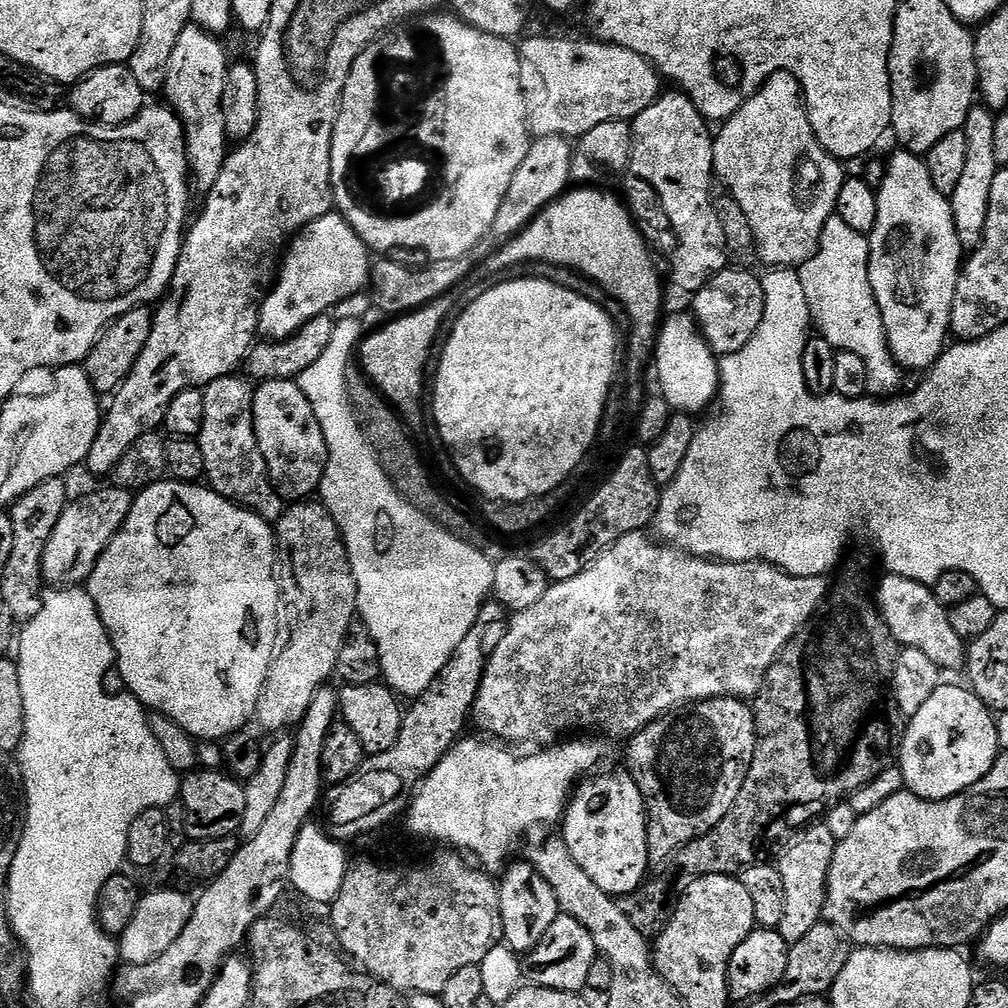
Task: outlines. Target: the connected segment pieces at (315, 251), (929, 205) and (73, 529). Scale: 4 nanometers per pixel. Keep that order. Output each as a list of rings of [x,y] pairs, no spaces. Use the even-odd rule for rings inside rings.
[[[339,211],[327,212],[292,237],[282,256],[278,279],[260,307],[260,332],[269,341],[290,338],[306,322],[331,313],[335,304],[356,296],[370,284],[370,249]]]
[[[896,150],[886,160],[887,172],[876,193],[878,222],[868,236],[870,286],[882,310],[888,345],[901,368],[927,370],[940,359],[950,340],[954,294],[962,271],[962,245],[955,226],[951,199],[934,186],[927,163],[917,153]]]
[[[111,486],[100,488],[81,500],[73,499],[67,510],[58,518],[54,534],[44,551],[44,579],[52,586],[83,585],[94,570],[98,558],[110,546],[110,542],[120,532],[132,509],[133,493],[127,488]]]

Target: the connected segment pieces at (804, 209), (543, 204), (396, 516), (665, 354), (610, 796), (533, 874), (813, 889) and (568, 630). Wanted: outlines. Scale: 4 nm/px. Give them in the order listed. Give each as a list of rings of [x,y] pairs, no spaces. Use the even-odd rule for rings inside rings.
[[[776,72],[732,117],[723,121],[719,128],[712,141],[712,166],[715,175],[724,179],[724,184],[728,187],[725,189],[738,202],[738,206],[742,206],[742,214],[746,214],[750,230],[754,230],[757,257],[761,261],[764,259],[772,268],[799,269],[818,250],[822,230],[836,211],[838,194],[842,194],[846,173],[845,165],[836,157],[827,155],[816,143],[810,126],[808,107],[804,104],[804,91],[800,88],[798,78],[789,72]],[[803,156],[809,156],[812,160],[821,159],[820,189],[816,192],[816,200],[810,201],[808,205],[796,201],[796,167]]]
[[[542,136],[529,143],[526,158],[522,158],[522,166],[518,166],[510,182],[510,190],[506,190],[506,198],[502,198],[502,206],[498,208],[498,218],[494,218],[492,223],[492,231],[481,238],[474,250],[475,255],[495,257],[503,244],[524,231],[552,201],[564,195],[572,180],[573,151],[573,141],[567,136]]]
[[[352,316],[346,317],[345,320],[337,319],[334,338],[330,340],[330,346],[326,346],[322,358],[318,358],[318,362],[314,362],[314,366],[310,366],[310,370],[306,370],[300,375],[298,383],[302,394],[306,394],[306,398],[310,398],[310,406],[314,406],[314,414],[318,418],[318,422],[322,426],[322,434],[326,438],[328,465],[318,489],[318,496],[324,507],[328,509],[329,514],[334,518],[336,525],[340,527],[344,544],[348,548],[350,566],[356,583],[356,610],[359,619],[368,627],[374,642],[378,646],[383,683],[387,684],[396,693],[397,697],[415,698],[424,693],[426,686],[430,686],[430,682],[434,682],[434,678],[438,674],[442,674],[442,666],[446,666],[446,662],[450,662],[454,650],[458,650],[458,645],[462,643],[462,638],[466,638],[466,634],[470,634],[470,626],[474,626],[481,606],[489,599],[492,583],[494,582],[494,564],[491,559],[488,561],[484,557],[485,553],[481,549],[470,546],[464,540],[459,540],[458,537],[446,531],[445,528],[440,527],[436,521],[431,520],[430,517],[417,510],[414,505],[409,504],[397,492],[396,485],[393,484],[392,479],[384,471],[384,467],[380,465],[380,459],[376,457],[376,452],[372,449],[372,443],[368,441],[366,434],[360,429],[360,423],[356,421],[356,415],[352,409],[352,403],[348,400],[348,370],[354,360],[354,350],[359,349],[365,332],[366,328],[363,328]]]
[[[691,315],[670,316],[663,321],[654,353],[654,372],[656,368],[660,375],[659,391],[677,413],[697,414],[711,400],[713,403],[717,399],[720,390],[720,360]]]
[[[627,771],[603,772],[577,783],[564,809],[562,835],[582,871],[608,896],[619,898],[638,890],[649,875],[648,811]]]
[[[509,863],[498,880],[504,927],[503,943],[517,954],[527,954],[534,950],[534,946],[538,946],[538,942],[542,942],[542,934],[550,930],[554,918],[561,915],[561,911],[554,898],[554,890],[550,890],[550,882],[546,882],[546,878],[542,878],[542,874],[538,874],[532,864],[516,863]]]
[[[816,822],[795,833],[791,843],[779,853],[781,856],[780,860],[778,856],[778,867],[782,882],[786,885],[786,910],[782,914],[778,930],[789,946],[798,942],[798,938],[803,938],[808,931],[814,930],[816,924],[824,920],[830,862],[834,858],[837,843],[834,834],[830,834],[827,823]]]
[[[644,532],[626,534],[626,538],[614,542],[612,549],[601,554],[590,567],[582,570],[582,574],[549,583],[546,594],[542,594],[542,599],[534,602],[530,610],[517,612],[509,619],[502,642],[498,642],[494,654],[490,654],[488,665],[482,674],[482,686],[478,686],[478,698],[472,707],[471,723],[476,723],[484,731],[481,733],[508,746],[548,746],[569,734],[596,732],[601,732],[596,733],[601,737],[631,738],[660,716],[698,700],[713,700],[719,696],[755,697],[764,684],[768,668],[779,658],[781,650],[824,607],[830,592],[830,584],[827,584],[829,581],[823,576],[791,576],[789,572],[783,572],[763,560],[727,564],[725,560],[689,556],[681,548],[673,548],[664,542],[655,543],[652,544],[651,538]]]

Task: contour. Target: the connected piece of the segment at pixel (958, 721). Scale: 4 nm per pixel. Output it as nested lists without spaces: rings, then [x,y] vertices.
[[[941,683],[940,687],[926,698],[922,710],[908,721],[904,741],[898,744],[898,766],[902,770],[907,791],[927,800],[945,800],[959,792],[965,792],[978,782],[994,766],[1002,749],[999,746],[997,717],[982,703],[971,687],[959,688],[956,684]]]

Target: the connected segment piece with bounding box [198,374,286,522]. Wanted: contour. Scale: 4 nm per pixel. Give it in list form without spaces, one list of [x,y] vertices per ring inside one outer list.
[[[244,374],[223,376],[214,382],[205,384],[202,389],[205,397],[202,430],[198,439],[202,458],[206,462],[204,474],[207,487],[217,492],[222,498],[239,504],[241,508],[250,509],[254,514],[261,516],[263,520],[275,522],[282,518],[286,501],[280,497],[278,490],[274,490],[266,466],[266,458],[262,458],[262,450],[258,446],[258,434],[254,430],[254,394],[256,389],[257,385]]]

